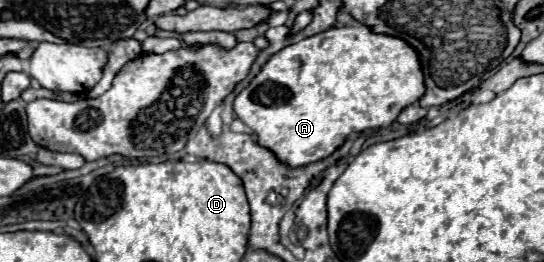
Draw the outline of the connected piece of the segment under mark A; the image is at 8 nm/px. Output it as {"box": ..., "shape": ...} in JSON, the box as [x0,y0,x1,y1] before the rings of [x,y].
{"box":[232,23,424,167],"shape":[[[356,23],[352,27],[332,27],[274,53],[248,87],[234,97],[232,107],[236,117],[256,133],[260,147],[272,151],[276,159],[288,167],[304,167],[332,155],[344,145],[350,133],[388,127],[396,121],[398,113],[416,103],[420,95],[424,95],[424,75],[416,51],[402,39],[376,35]]]}

